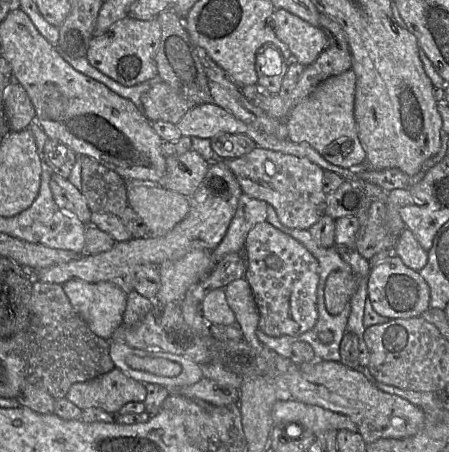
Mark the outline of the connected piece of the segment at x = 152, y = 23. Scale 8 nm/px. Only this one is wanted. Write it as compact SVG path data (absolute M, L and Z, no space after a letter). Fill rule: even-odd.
M128 15L112 24L105 33L92 37L86 58L100 72L123 86L157 80L155 55L161 38L162 30L157 19L139 20Z

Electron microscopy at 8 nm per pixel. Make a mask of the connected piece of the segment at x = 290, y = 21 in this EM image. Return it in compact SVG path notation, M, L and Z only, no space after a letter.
M276 9L271 26L276 36L285 43L295 61L303 66L313 63L329 46L320 26L313 26L285 9Z

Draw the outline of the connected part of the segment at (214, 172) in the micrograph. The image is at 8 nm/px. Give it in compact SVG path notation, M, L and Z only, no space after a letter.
M215 159L210 162L207 174L198 190L189 198L190 210L188 215L165 235L132 238L128 241L117 242L111 250L99 254L82 253L68 262L34 270L34 279L61 285L72 279L80 279L90 283L109 281L128 294L134 290L135 275L139 266L159 266L165 261L177 260L193 250L212 252L223 240L237 210L242 193L236 176L228 168L225 161Z

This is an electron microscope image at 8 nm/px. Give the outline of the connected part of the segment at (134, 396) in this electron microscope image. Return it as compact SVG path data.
M115 367L91 380L74 383L66 398L81 410L101 408L117 414L129 402L144 402L146 395L143 383Z

